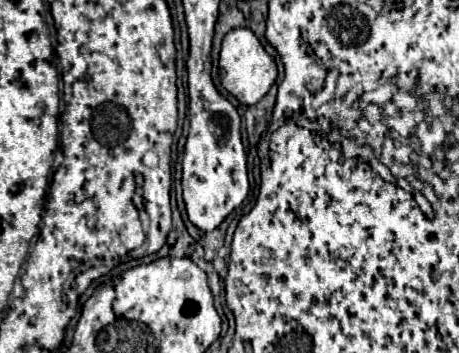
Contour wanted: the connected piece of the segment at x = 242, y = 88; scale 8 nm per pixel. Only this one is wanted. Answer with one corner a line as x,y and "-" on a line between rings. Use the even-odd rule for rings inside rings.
234,28
222,40
220,50
220,82
222,86
240,102
240,104
256,104
260,102
270,86
276,80
276,64
272,56
266,54
260,40
254,36
250,28

